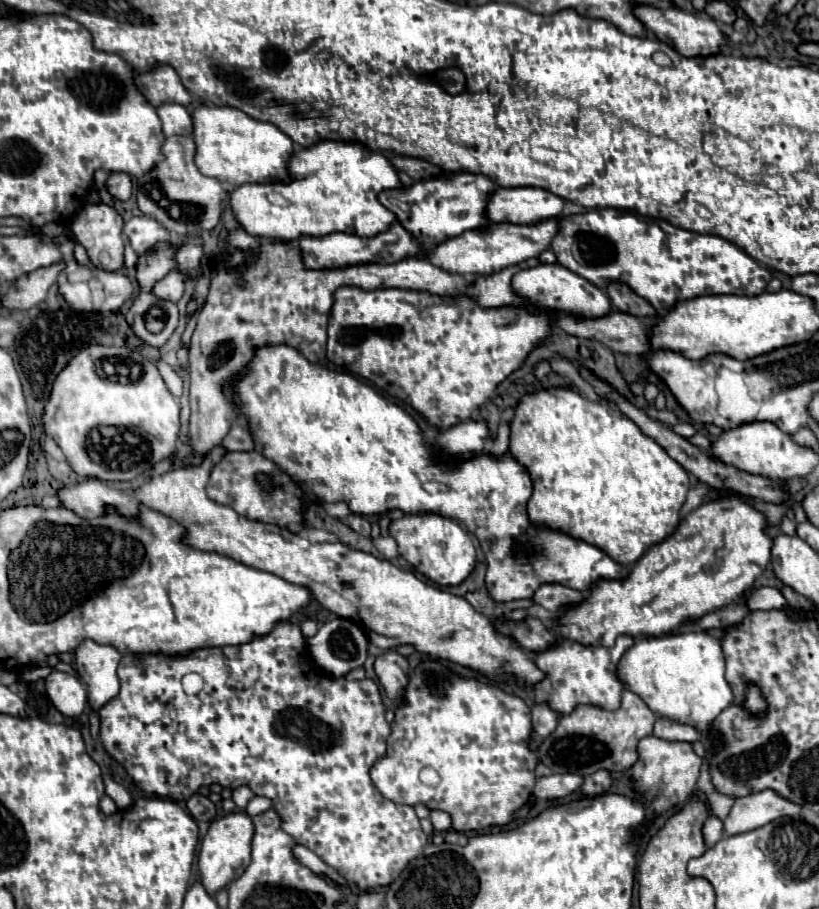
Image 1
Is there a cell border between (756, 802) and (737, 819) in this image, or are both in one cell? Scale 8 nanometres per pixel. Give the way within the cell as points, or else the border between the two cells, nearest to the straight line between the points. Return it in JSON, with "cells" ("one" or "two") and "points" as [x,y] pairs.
{"cells":"one","points":[[748,812]]}

